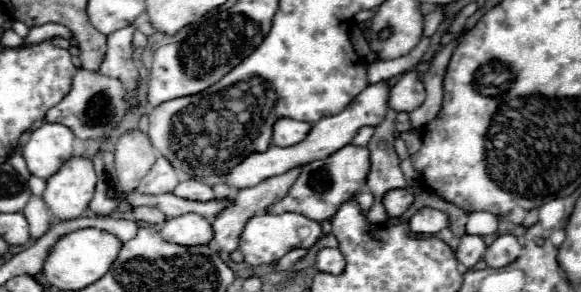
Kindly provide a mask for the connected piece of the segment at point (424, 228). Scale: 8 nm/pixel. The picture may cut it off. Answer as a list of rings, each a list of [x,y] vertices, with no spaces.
[[[421,208],[409,220],[409,230],[413,234],[437,234],[447,228],[447,214],[435,208]]]

